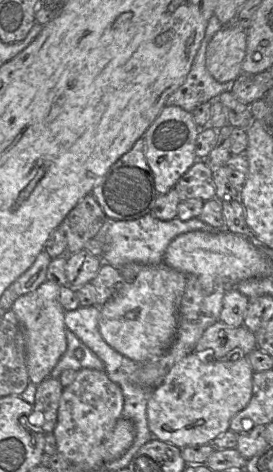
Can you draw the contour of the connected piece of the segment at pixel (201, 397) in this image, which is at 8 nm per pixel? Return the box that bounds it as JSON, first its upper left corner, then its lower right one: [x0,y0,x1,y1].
[147,350,254,449]

